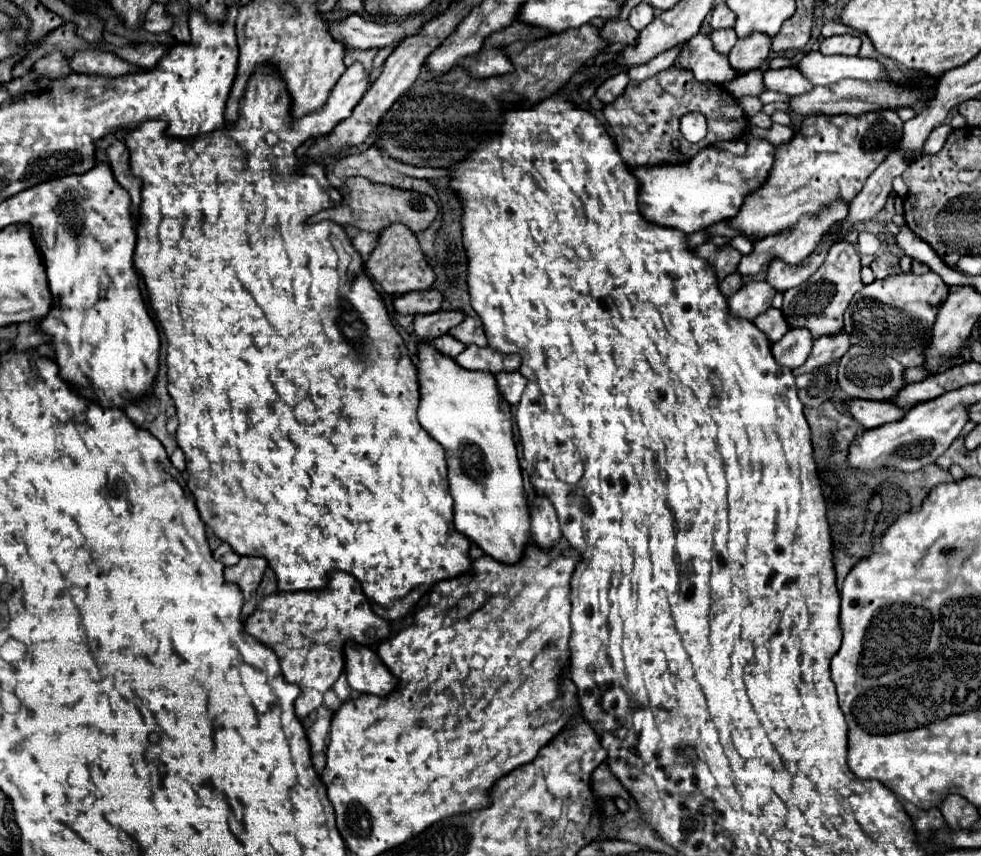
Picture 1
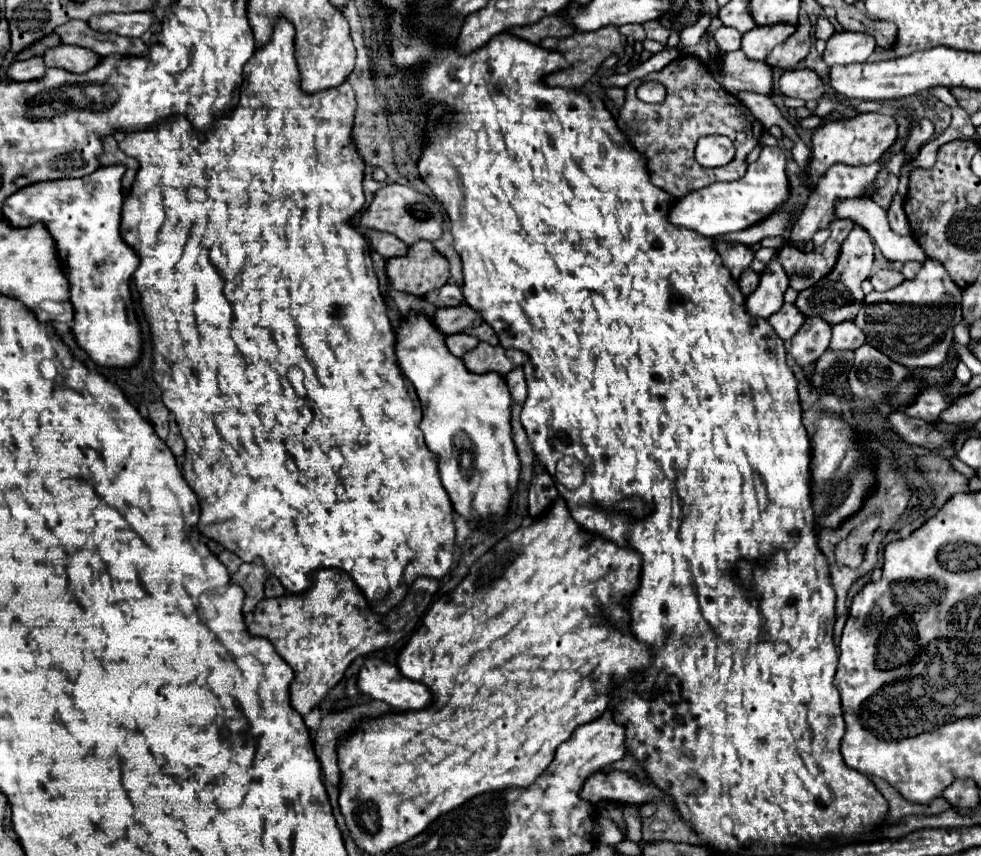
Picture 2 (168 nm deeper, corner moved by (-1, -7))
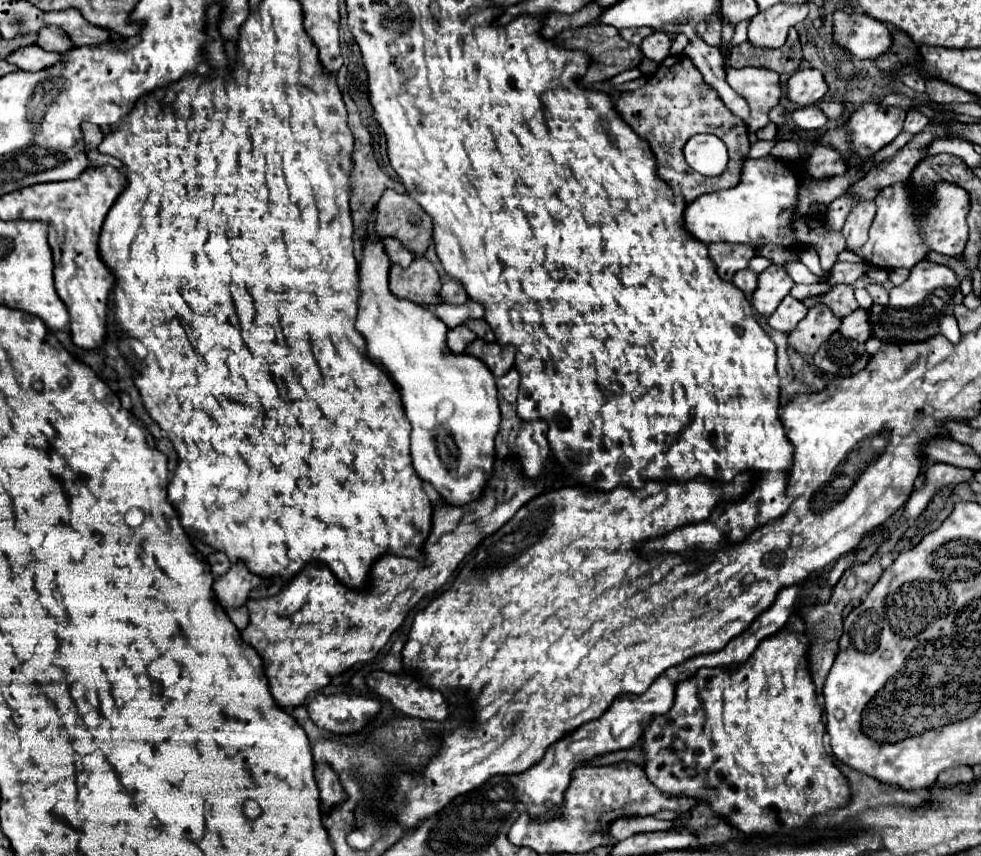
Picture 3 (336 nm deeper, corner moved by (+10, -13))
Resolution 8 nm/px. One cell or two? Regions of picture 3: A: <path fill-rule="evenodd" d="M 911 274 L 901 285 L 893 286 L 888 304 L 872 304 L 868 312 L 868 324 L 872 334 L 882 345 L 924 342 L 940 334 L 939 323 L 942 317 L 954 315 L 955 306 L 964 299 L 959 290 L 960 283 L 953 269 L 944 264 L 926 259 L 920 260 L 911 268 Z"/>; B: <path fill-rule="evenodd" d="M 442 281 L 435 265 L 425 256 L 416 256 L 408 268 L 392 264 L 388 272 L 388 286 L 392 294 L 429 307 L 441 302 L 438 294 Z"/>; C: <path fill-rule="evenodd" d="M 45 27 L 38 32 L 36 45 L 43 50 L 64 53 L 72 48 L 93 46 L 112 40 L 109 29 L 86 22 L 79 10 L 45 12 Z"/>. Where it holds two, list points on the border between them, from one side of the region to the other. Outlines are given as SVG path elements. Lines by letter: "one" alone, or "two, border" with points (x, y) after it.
A: one
B: one
C: two, border (45, 25), (57, 25), (76, 46)

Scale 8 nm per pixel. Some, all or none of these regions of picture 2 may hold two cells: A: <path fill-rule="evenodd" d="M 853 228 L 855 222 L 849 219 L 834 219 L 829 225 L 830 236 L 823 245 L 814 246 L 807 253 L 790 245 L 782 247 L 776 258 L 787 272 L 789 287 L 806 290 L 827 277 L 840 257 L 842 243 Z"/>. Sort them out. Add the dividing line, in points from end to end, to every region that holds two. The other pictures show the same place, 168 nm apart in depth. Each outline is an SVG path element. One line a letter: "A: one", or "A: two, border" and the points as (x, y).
A: one

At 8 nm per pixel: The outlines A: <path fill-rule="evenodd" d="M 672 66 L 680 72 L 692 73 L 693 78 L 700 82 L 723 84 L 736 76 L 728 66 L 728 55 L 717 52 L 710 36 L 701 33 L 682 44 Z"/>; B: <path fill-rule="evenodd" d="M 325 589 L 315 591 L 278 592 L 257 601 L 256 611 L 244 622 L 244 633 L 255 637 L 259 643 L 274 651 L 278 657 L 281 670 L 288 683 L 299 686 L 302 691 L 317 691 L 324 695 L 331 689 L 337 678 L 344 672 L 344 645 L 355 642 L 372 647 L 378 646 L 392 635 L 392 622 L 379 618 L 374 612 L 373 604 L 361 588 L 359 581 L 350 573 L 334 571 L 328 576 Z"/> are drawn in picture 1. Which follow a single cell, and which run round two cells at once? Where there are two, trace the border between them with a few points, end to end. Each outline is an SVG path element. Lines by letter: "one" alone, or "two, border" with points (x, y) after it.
A: one
B: one

